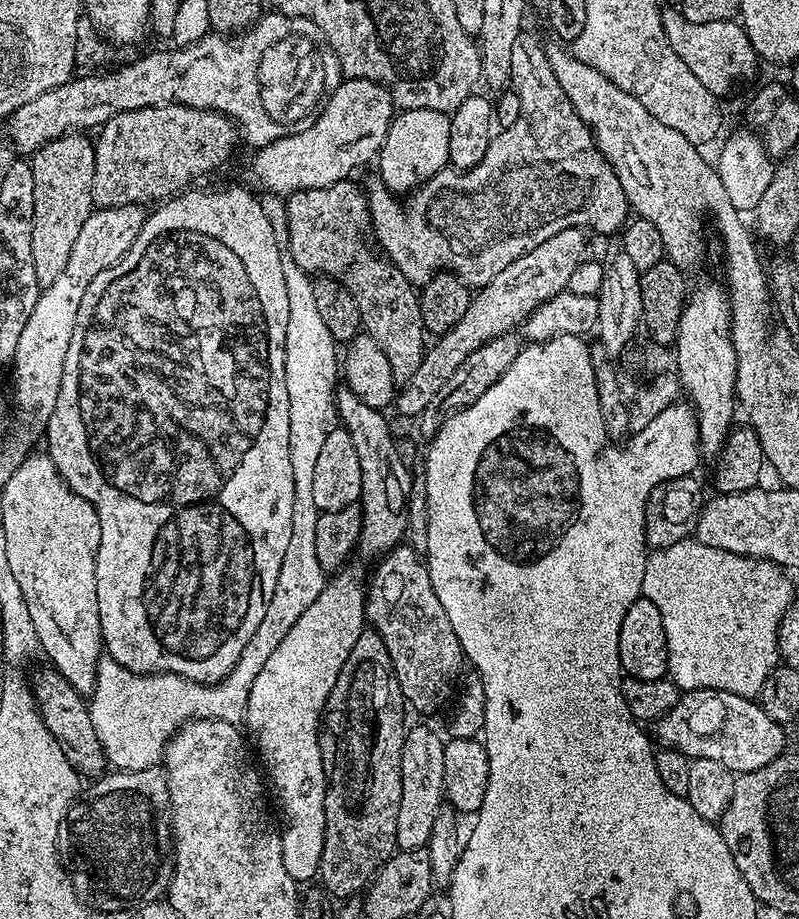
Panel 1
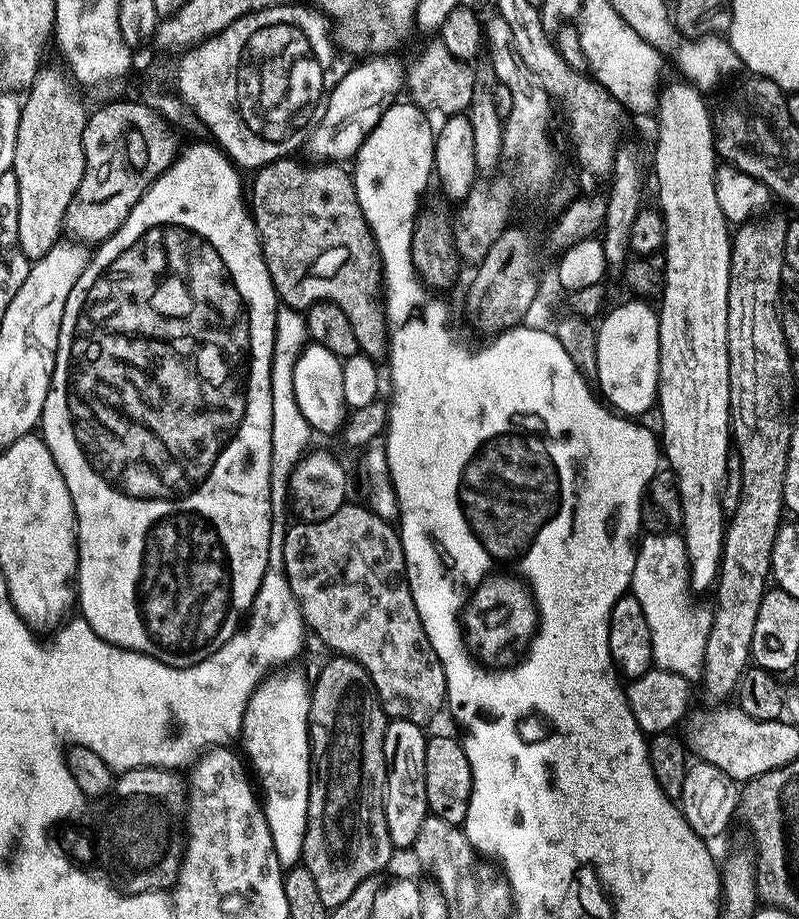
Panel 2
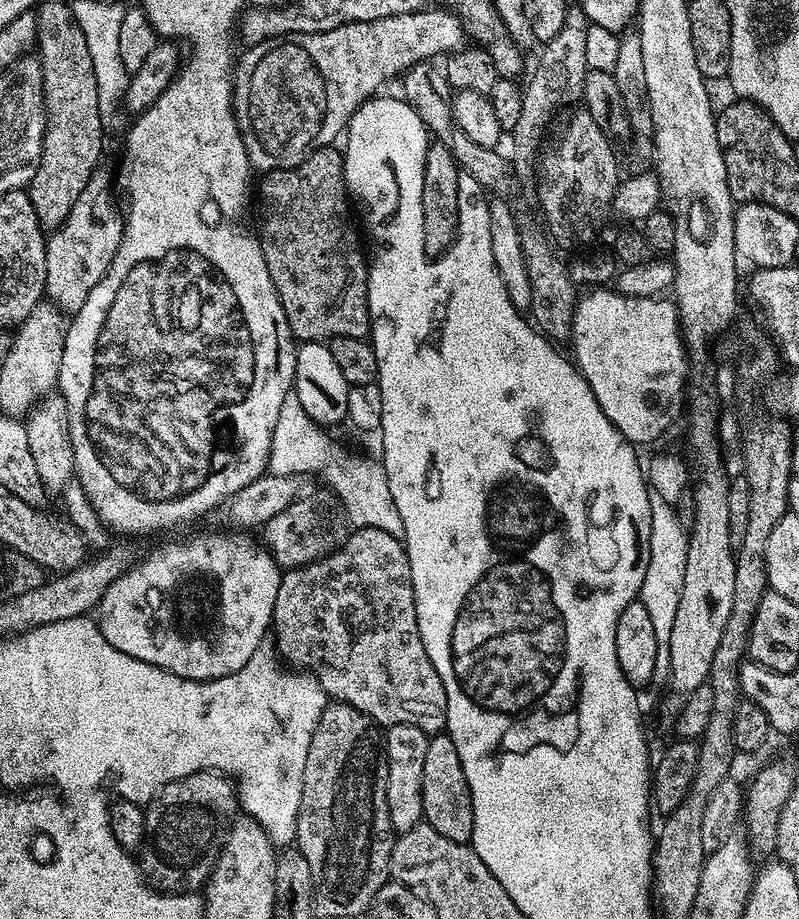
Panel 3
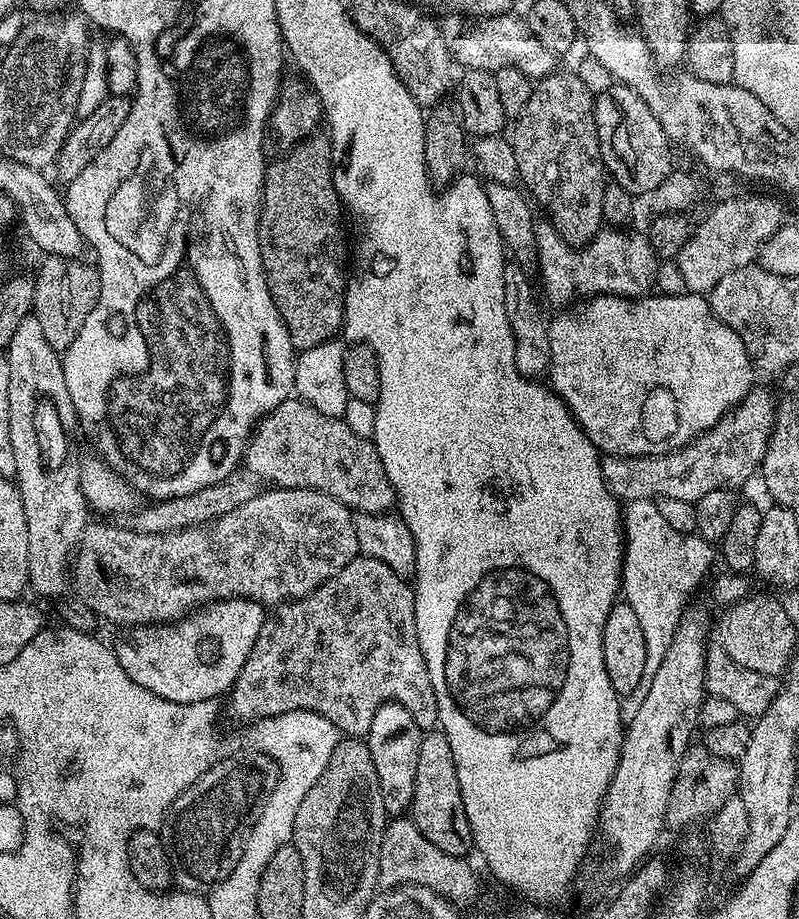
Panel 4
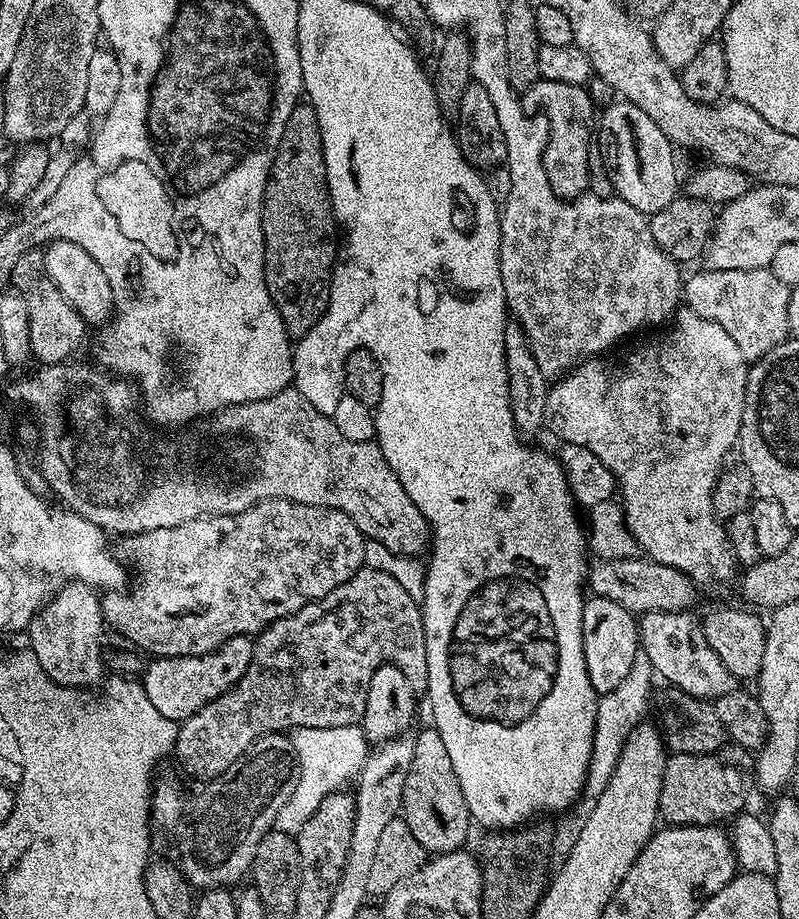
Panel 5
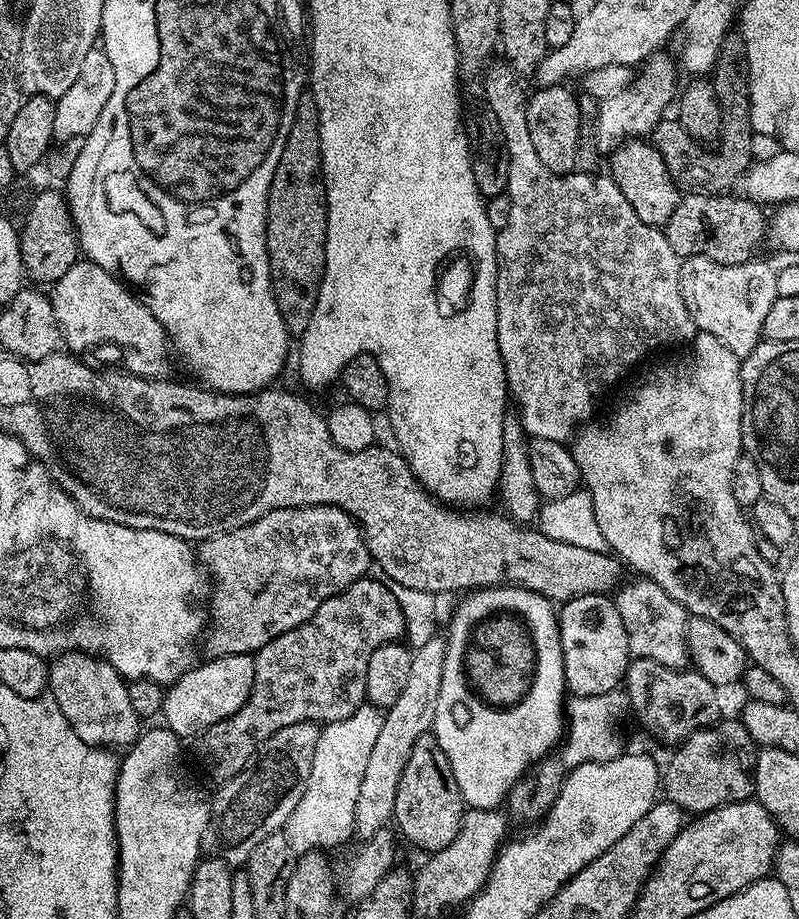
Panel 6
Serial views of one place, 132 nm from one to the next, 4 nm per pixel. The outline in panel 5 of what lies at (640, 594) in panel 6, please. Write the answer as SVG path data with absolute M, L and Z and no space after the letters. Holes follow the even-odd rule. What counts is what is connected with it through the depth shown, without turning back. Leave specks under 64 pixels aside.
M695 611L686 612L645 612L639 617L640 625L640 646L643 655L650 658L652 669L657 677L660 676L671 687L682 690L696 698L703 700L716 701L722 694L730 694L737 691L738 679L726 668L726 663L714 652L714 648L706 640L706 634L703 633L701 617L695 616Z

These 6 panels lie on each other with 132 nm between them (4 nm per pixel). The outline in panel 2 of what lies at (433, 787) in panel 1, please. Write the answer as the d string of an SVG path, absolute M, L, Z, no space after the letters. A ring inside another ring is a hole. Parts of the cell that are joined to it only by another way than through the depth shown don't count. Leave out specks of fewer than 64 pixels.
M399 718L389 719L384 735L384 751L388 753L388 790L384 801L386 822L393 849L411 849L418 838L422 822L430 815L426 790L426 750L429 737L419 724Z

